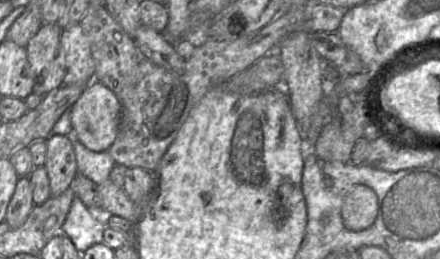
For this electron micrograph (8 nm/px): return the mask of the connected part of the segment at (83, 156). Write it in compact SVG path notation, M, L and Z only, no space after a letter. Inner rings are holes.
M74 135L71 137L76 155L77 172L91 179L97 185L107 180L115 166L115 161L108 151L92 151Z

